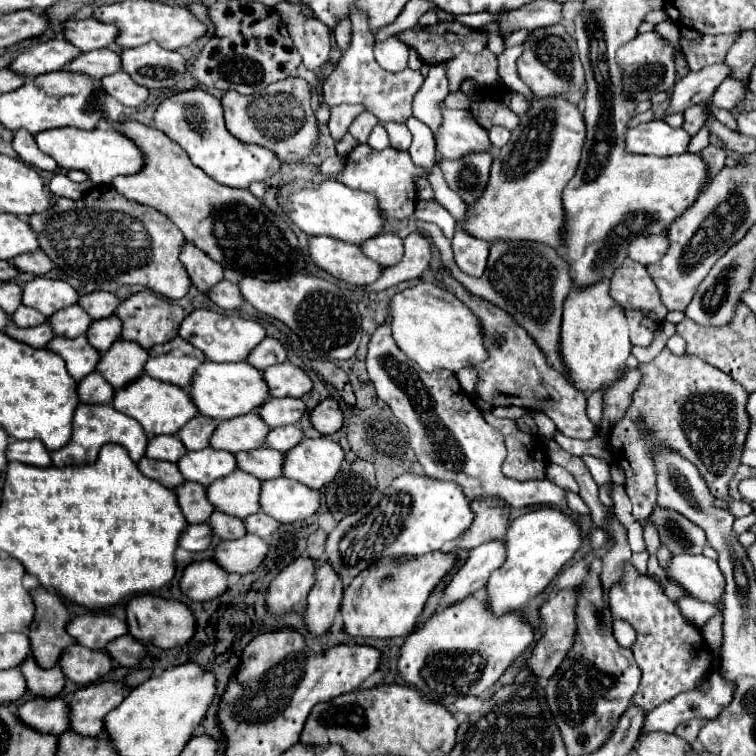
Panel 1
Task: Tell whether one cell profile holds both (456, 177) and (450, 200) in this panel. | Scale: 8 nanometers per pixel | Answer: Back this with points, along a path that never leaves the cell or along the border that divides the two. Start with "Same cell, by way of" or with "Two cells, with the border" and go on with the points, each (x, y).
Two cells, with the border (438, 163), (440, 171), (443, 173), (444, 179), (447, 181), (449, 188), (451, 188), (451, 190), (454, 190), (468, 205)

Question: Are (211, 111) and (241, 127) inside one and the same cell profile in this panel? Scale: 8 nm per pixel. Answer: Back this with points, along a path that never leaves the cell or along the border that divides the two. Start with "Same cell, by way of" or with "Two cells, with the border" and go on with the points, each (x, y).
Two cells, with the border (220, 100), (224, 110), (227, 130), (241, 142), (268, 148), (280, 161)

